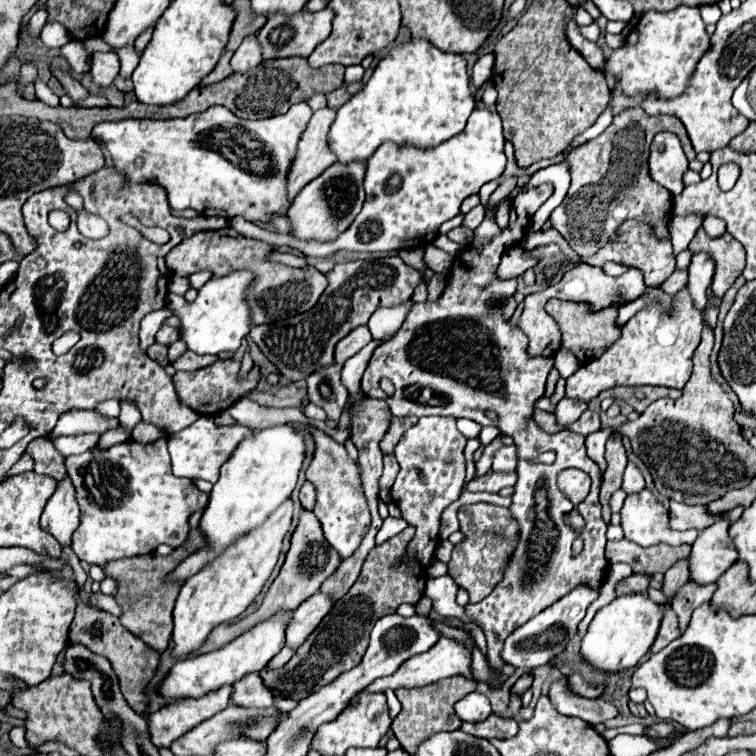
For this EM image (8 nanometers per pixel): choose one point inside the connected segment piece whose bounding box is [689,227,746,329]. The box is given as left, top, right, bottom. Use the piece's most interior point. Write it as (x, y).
(728, 253)

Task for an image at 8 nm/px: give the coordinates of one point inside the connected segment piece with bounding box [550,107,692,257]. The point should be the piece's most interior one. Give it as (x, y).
(598, 200)

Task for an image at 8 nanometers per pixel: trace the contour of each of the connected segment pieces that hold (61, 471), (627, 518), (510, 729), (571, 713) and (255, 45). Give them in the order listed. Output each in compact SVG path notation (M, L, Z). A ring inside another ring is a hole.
M34 439L28 449L26 449L32 459L34 459L34 471L38 475L48 475L56 479L58 483L66 477L66 467L64 467L64 457L54 449L54 445L46 439Z
M642 489L638 493L628 493L624 507L620 509L620 525L624 529L624 537L642 545L692 545L698 537L696 529L688 531L672 531L668 529L668 509L652 495L650 489Z
M492 713L482 722L462 722L462 731L482 739L508 739L518 733L518 723L513 718L501 718Z
M560 677L558 681L554 681L550 685L548 697L552 701L552 705L568 717L578 717L586 723L590 723L592 727L598 723L604 723L608 719L614 719L618 715L618 709L606 701L606 699L588 699L582 697L574 691L570 691L568 687L568 677Z
M250 35L242 41L240 49L234 53L230 63L232 63L234 71L250 71L260 61L262 61L262 47L260 47L256 35Z

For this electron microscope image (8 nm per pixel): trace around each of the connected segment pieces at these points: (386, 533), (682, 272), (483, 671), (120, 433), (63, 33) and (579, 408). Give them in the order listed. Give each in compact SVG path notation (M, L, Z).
M394 517L384 519L384 523L382 523L380 531L378 531L378 537L376 537L376 545L380 545L380 543L384 543L386 539L398 535L398 533L404 531L406 527L408 527L408 523L406 523L404 519L394 519Z
M674 269L674 273L662 283L662 291L668 295L674 295L676 291L680 291L680 287L684 287L688 281L688 271L686 269Z
M478 648L472 652L471 671L475 680L486 683L491 683L495 676L495 673L490 670L486 657Z
M118 427L118 429L108 429L106 433L102 433L98 447L100 447L100 449L104 449L104 447L112 447L112 445L122 443L122 441L126 441L126 439L130 439L130 433L128 433L124 427Z
M46 21L40 37L42 37L44 45L48 45L48 47L62 47L72 39L70 33L60 23L52 23L52 21Z
M564 397L556 405L555 417L559 425L566 426L578 420L587 408L587 403L582 400L573 400Z

